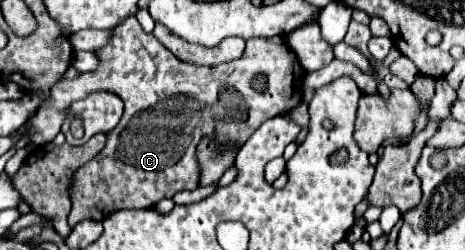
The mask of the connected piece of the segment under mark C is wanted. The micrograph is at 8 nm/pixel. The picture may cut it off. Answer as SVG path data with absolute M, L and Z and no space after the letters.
M127 17L121 25L111 29L107 45L97 49L95 55L99 59L97 69L81 73L79 77L69 81L59 81L59 85L55 85L51 91L49 103L45 107L39 107L39 111L31 119L31 125L27 129L19 129L19 137L27 133L29 141L37 146L45 145L52 142L60 132L66 113L74 101L82 100L99 90L117 93L123 99L123 119L113 131L107 133L105 147L71 177L71 227L85 219L103 221L109 213L119 209L147 209L165 197L173 197L177 191L197 189L201 173L201 167L197 165L197 145L203 137L211 137L223 149L239 149L263 121L283 115L303 101L303 69L297 63L295 53L291 53L287 45L275 45L265 39L249 39L245 53L239 59L215 67L201 67L177 59L151 33L145 33L135 17Z

